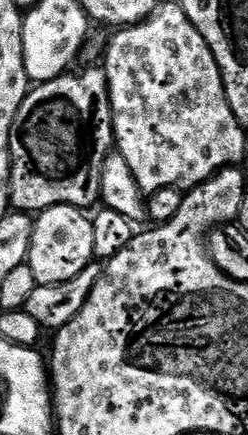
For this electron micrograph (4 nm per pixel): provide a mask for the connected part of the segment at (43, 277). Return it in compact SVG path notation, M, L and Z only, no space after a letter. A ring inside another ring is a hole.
M58 205L35 216L27 265L37 283L58 285L62 281L70 281L70 277L78 277L78 273L82 273L82 269L90 266L95 259L94 225L81 208Z

